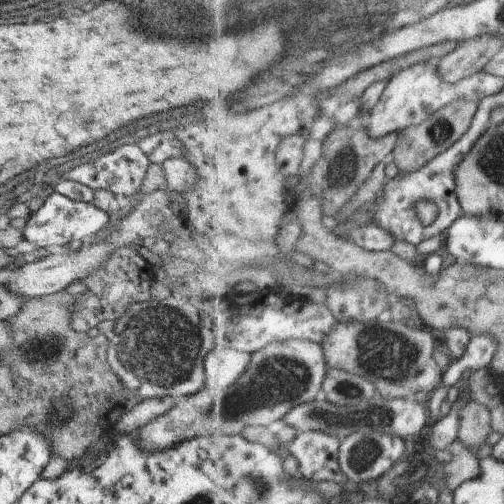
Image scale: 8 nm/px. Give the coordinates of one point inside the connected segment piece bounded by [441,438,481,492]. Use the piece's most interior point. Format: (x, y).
(464, 466)

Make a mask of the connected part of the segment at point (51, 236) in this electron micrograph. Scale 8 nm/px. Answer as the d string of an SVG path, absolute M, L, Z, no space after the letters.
M55 192L46 199L37 212L30 214L23 228L23 234L26 240L36 242L42 248L64 246L70 242L87 243L108 224L109 216L93 203L75 201Z

